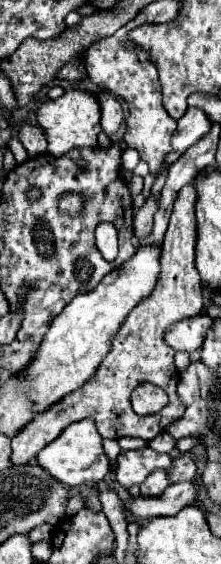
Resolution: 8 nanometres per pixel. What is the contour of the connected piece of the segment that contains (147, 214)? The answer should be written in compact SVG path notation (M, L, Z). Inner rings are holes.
M151 194L144 205L134 212L134 236L136 238L146 238L152 232L152 218L154 218L154 212L158 210L158 204L156 204L158 200L159 197Z

